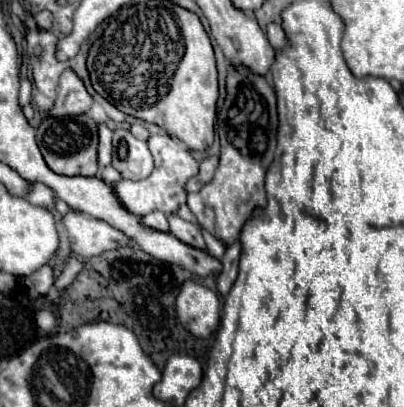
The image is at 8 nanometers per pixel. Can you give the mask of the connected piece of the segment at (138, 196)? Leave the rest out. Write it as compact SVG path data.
M153 134L149 138L149 150L155 158L155 168L153 168L151 176L139 180L139 182L121 180L113 188L119 194L119 200L123 202L123 206L127 206L127 210L131 210L133 214L145 216L151 210L159 210L163 214L173 214L185 202L185 196L187 196L185 184L189 178L193 178L199 172L199 162L189 154L189 150L185 148L185 144L181 140L177 140L169 134Z

